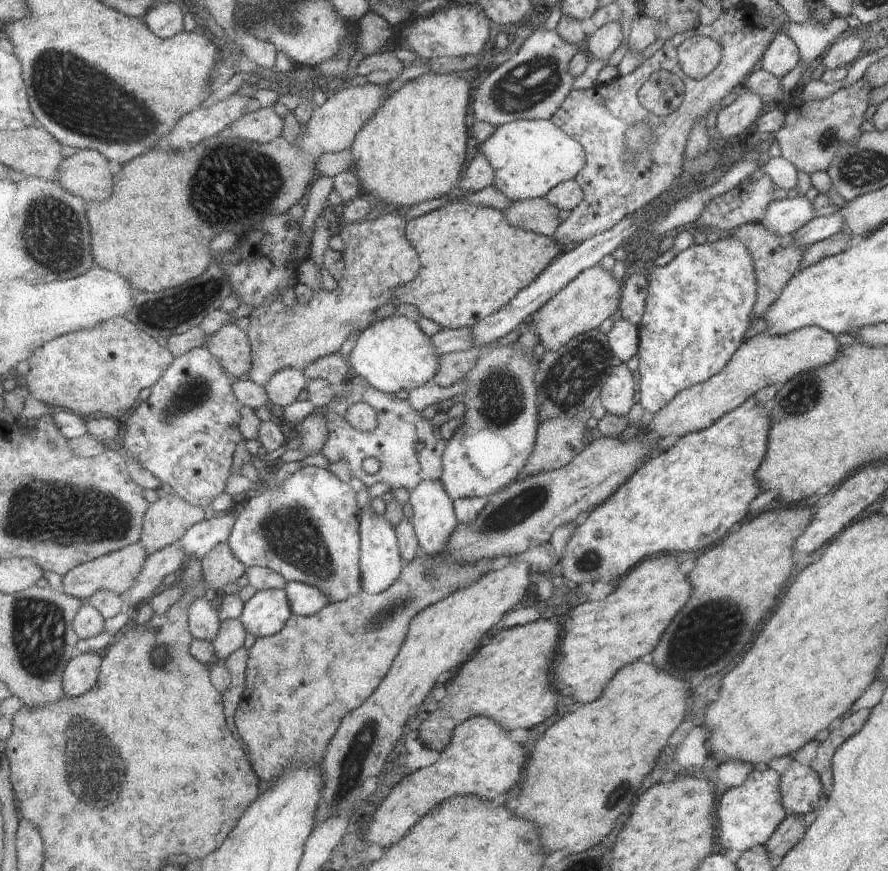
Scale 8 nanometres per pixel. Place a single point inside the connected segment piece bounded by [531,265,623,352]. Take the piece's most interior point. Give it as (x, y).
(582, 306)

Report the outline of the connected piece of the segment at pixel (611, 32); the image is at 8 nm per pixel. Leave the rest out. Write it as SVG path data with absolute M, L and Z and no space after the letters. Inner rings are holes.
M612 21L597 29L588 39L588 50L595 60L609 60L612 54L623 44L626 36L619 21Z

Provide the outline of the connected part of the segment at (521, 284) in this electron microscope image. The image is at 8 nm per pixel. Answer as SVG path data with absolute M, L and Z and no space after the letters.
M458 200L410 220L406 231L407 240L419 253L422 267L413 282L395 289L396 301L415 306L425 318L437 323L443 330L472 328L488 316L497 314L519 292L535 282L564 251L551 237L509 224L503 210Z

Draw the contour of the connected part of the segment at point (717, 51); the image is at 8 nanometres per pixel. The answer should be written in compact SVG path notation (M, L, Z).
M699 35L683 42L678 50L682 69L695 80L705 79L722 58L722 46Z

